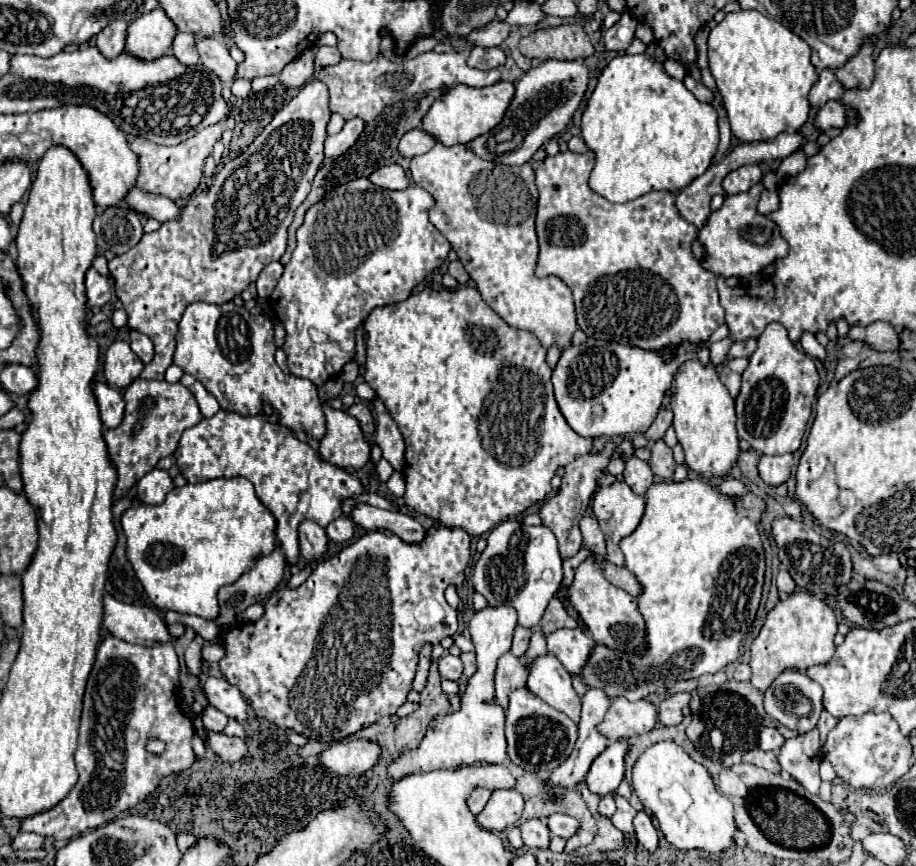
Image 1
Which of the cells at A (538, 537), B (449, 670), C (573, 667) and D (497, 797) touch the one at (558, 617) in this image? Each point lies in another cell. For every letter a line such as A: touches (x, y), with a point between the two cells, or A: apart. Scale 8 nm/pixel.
A: touches (544, 610)
B: apart
C: touches (561, 628)
D: apart

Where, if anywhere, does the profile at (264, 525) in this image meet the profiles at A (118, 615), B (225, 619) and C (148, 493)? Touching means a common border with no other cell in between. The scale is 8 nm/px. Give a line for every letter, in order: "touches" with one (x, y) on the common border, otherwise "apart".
A: touches (155, 608)
B: touches (238, 578)
C: touches (160, 502)

